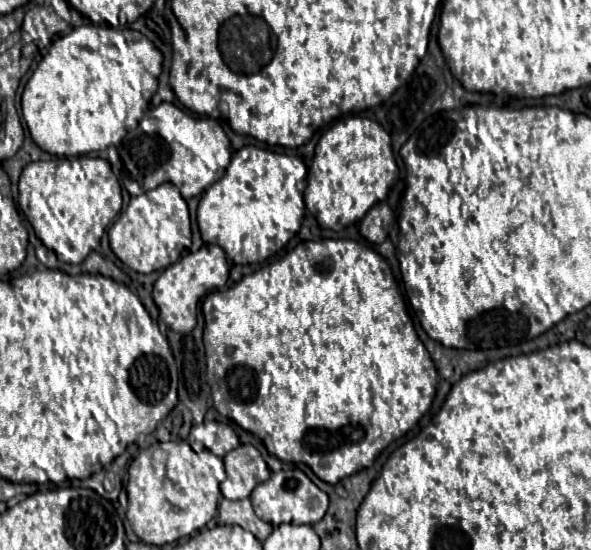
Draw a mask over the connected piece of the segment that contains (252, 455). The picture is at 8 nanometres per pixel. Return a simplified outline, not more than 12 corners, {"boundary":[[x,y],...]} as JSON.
{"boundary":[[240,444],[224,456],[228,500],[248,498],[270,476],[260,452]]}

